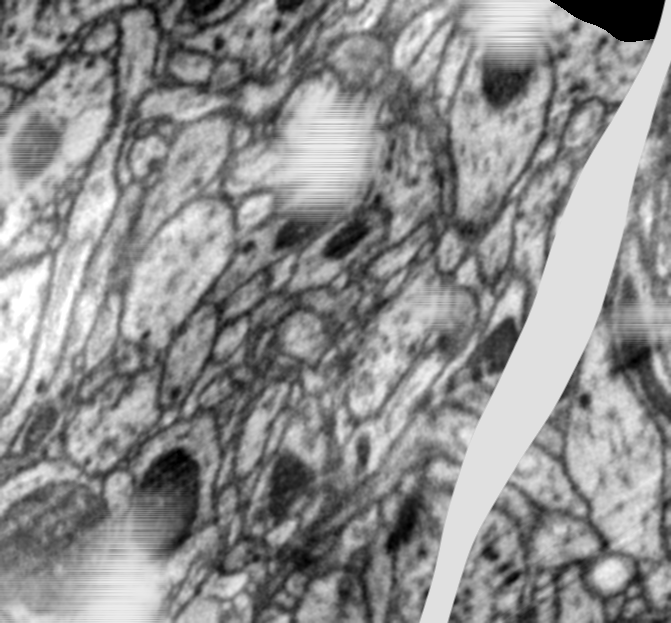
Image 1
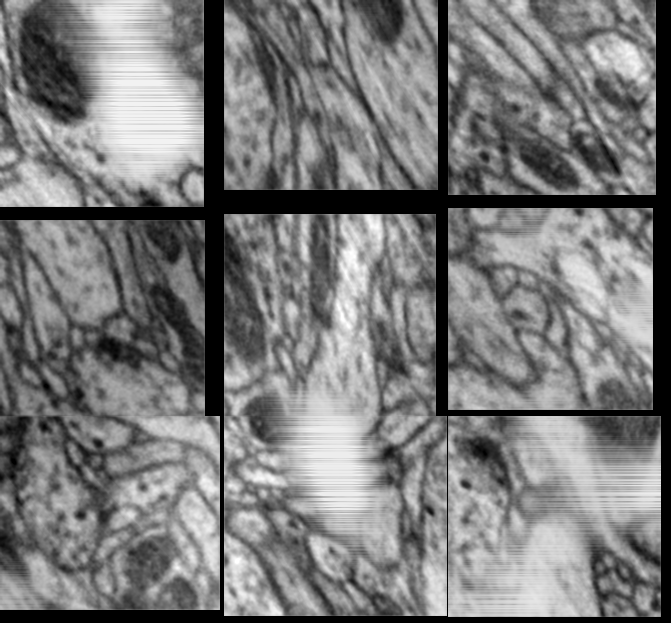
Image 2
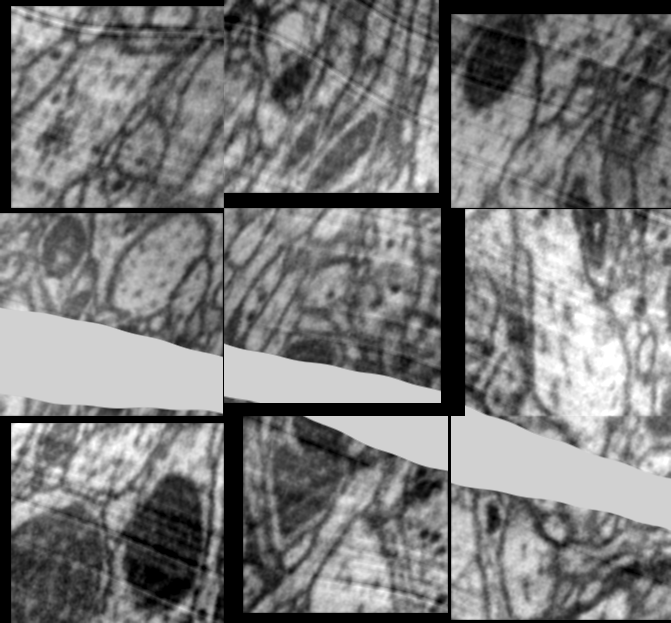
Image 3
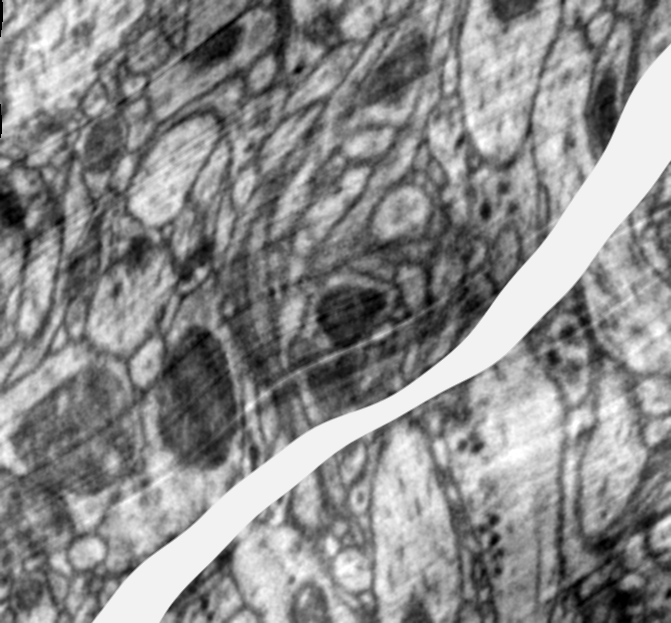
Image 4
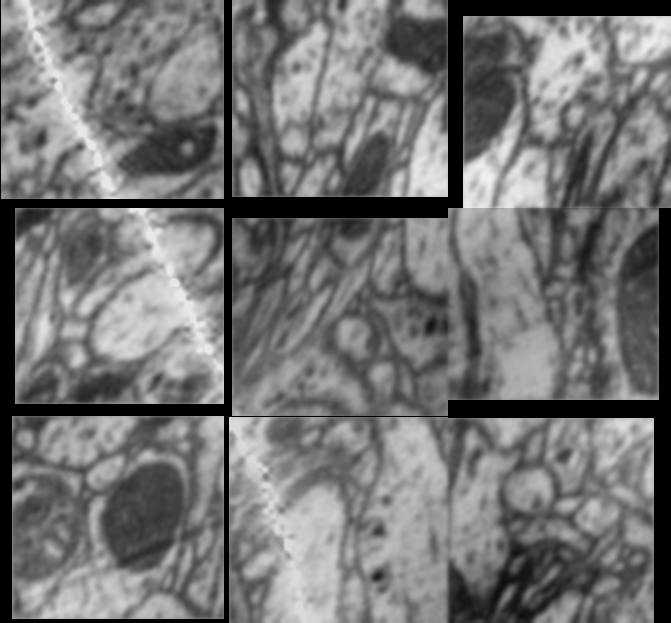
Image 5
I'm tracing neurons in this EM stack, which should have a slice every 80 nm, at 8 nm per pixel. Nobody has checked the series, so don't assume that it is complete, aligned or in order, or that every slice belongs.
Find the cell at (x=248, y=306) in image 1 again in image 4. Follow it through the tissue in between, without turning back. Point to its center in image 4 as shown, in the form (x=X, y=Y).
(x=278, y=146)

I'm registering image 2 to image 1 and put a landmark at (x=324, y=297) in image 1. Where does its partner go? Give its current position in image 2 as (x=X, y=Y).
(x=158, y=450)

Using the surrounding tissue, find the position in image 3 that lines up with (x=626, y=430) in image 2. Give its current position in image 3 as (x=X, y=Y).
(x=305, y=482)

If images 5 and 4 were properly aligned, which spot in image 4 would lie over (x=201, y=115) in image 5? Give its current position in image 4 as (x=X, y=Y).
(x=234, y=17)

